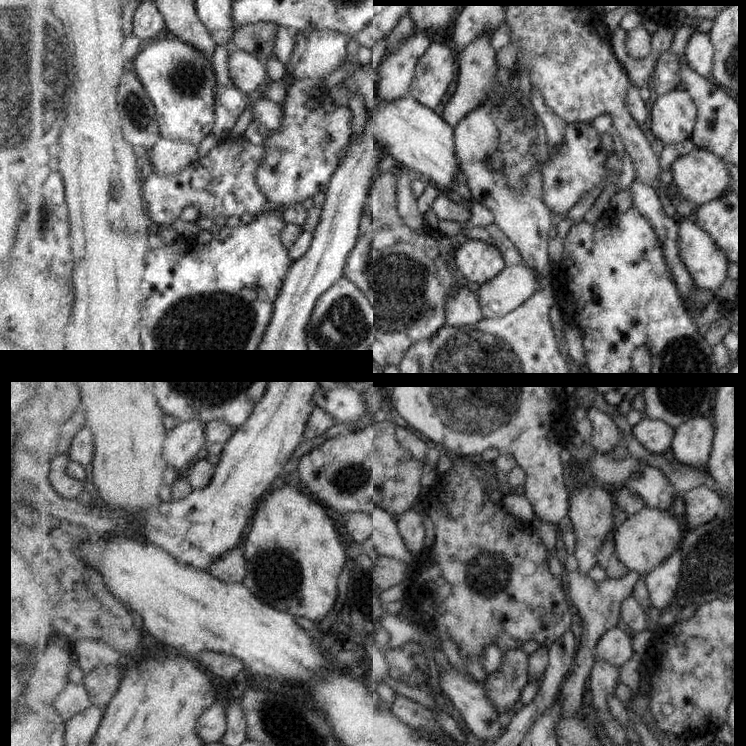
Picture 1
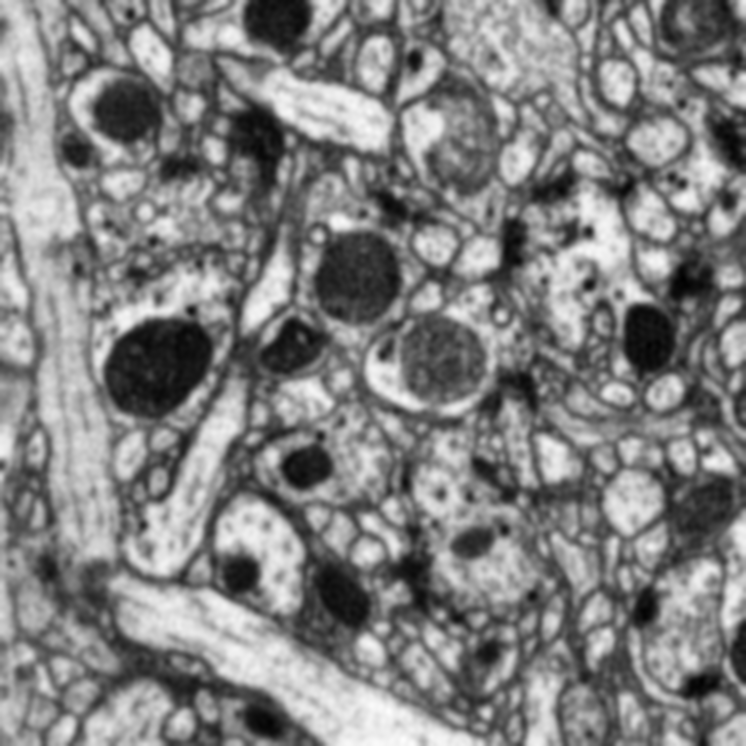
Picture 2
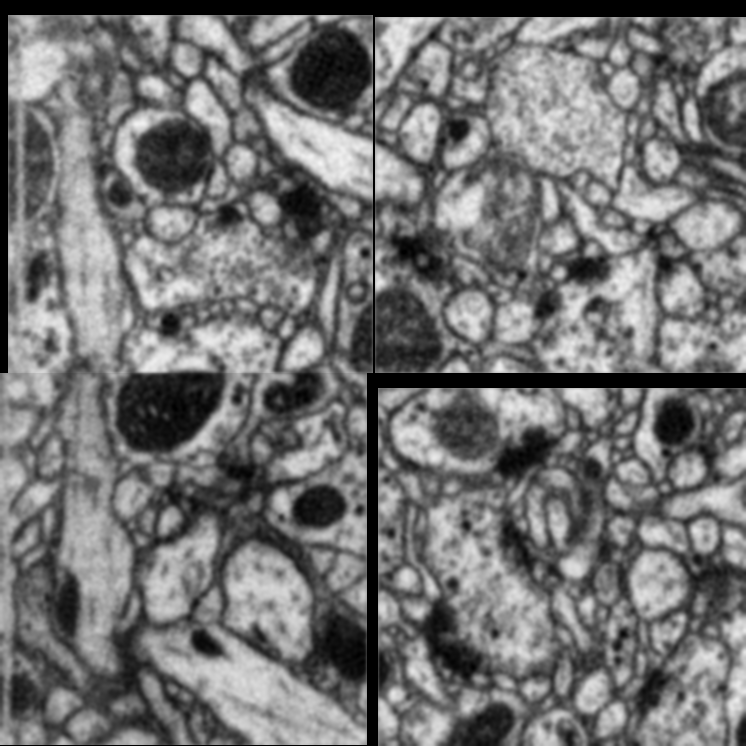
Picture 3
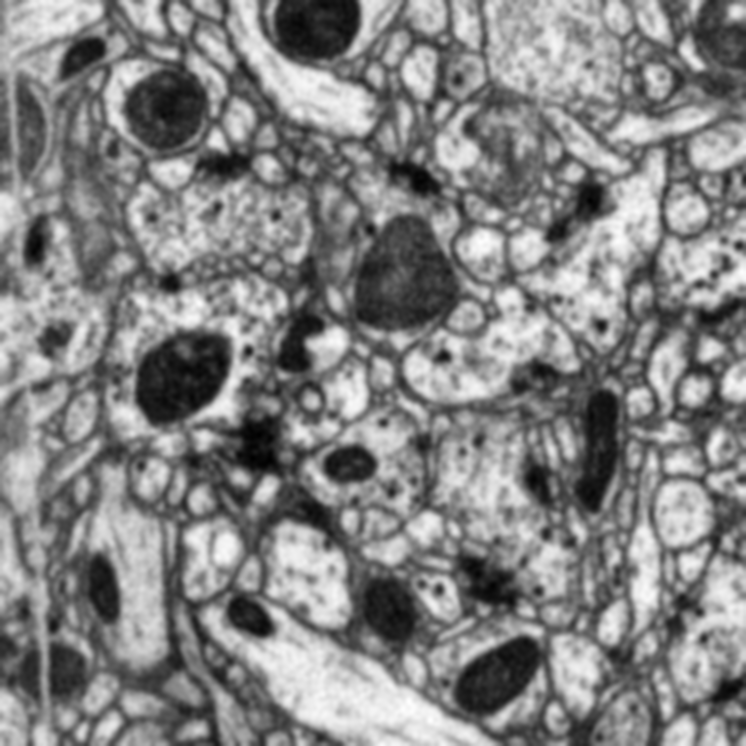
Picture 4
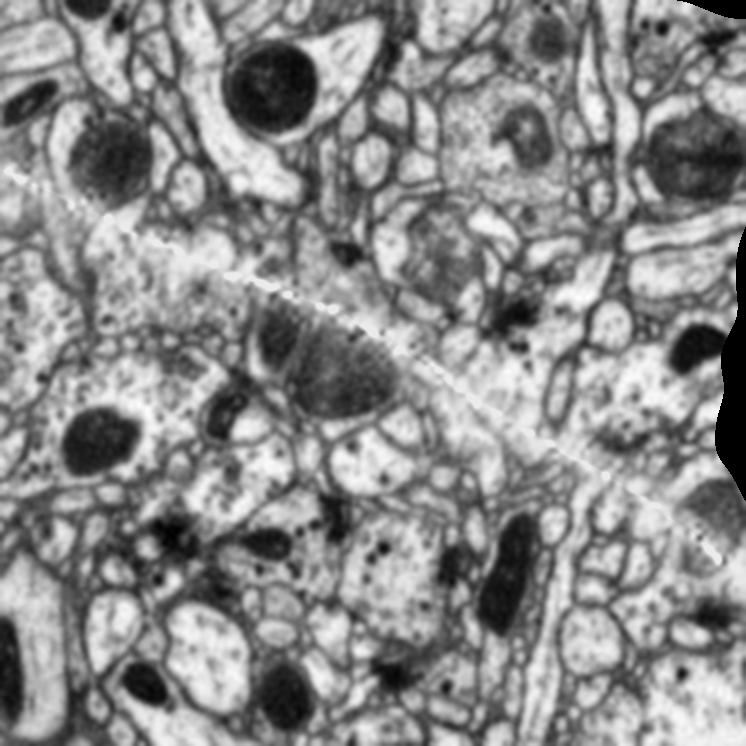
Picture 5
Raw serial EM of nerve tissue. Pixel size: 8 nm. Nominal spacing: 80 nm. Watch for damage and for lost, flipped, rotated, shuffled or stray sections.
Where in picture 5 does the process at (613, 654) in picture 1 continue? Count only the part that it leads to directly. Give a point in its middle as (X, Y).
(498, 740)

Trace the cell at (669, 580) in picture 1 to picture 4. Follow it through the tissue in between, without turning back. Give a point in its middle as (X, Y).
(693, 564)

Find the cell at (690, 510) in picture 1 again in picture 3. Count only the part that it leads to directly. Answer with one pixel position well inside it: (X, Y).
(706, 531)

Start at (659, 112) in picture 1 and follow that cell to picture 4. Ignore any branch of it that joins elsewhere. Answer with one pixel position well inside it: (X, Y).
(660, 81)

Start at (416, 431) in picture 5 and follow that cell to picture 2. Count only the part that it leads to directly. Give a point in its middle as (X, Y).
(428, 299)

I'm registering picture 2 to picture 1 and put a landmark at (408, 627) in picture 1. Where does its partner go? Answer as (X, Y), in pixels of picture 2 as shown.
(397, 605)

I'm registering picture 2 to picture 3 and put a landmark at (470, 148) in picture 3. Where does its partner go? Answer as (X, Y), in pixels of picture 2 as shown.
(427, 78)

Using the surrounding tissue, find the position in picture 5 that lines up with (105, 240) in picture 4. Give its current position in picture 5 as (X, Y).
(50, 291)

